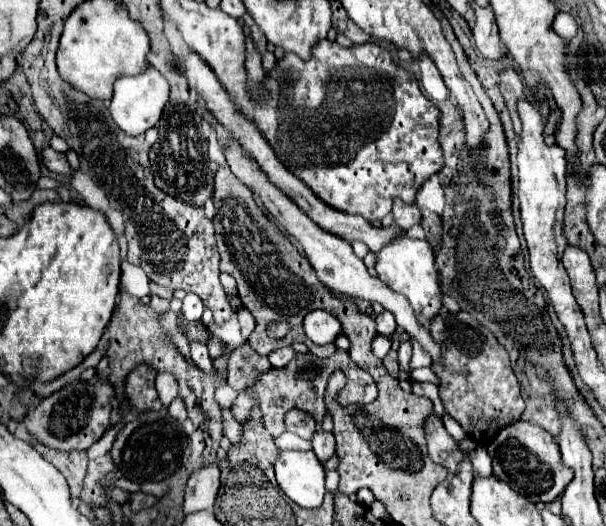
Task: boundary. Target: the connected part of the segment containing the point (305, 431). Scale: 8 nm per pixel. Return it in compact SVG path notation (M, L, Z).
M293 408L285 416L285 430L293 432L293 434L305 438L305 440L311 440L315 430L317 430L317 426L315 426L315 420L313 420L311 414Z

